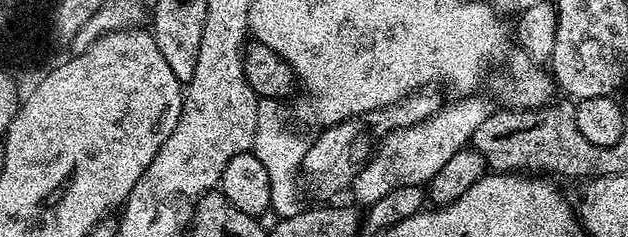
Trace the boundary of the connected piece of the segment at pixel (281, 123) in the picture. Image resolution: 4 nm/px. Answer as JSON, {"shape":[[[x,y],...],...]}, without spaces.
{"shape":[[[258,98],[258,124],[255,127],[254,142],[251,151],[266,169],[270,179],[271,211],[284,219],[292,217],[302,210],[298,174],[301,175],[307,148],[307,139],[290,130],[282,112],[281,101]]]}

